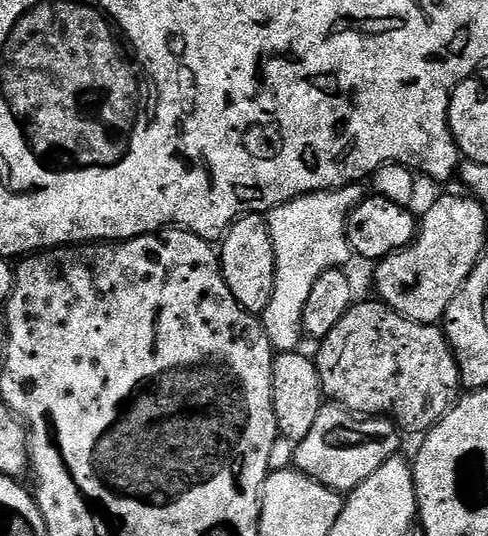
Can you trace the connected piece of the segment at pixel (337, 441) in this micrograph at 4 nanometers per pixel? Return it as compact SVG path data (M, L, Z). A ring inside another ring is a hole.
M327 402L317 414L313 430L309 430L309 435L300 444L294 445L293 464L298 471L321 482L321 486L346 494L361 486L365 478L377 474L385 462L400 455L399 436L399 425L386 416L360 416L342 404Z

